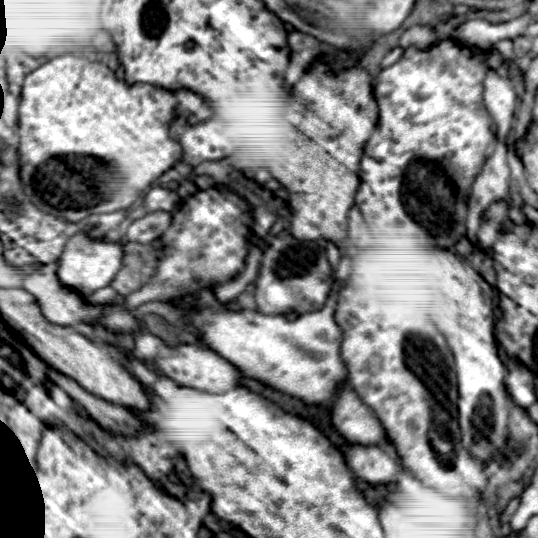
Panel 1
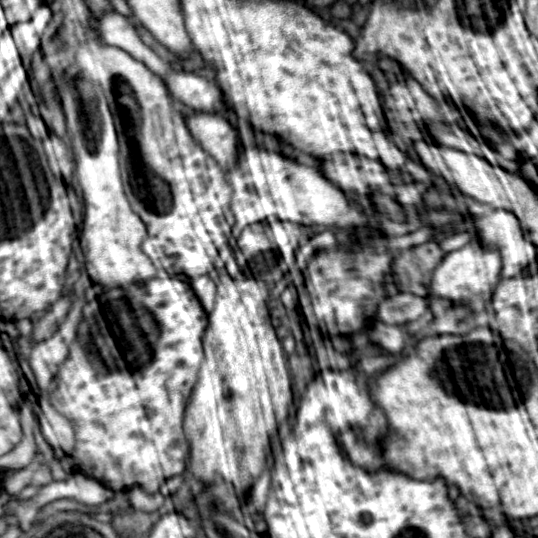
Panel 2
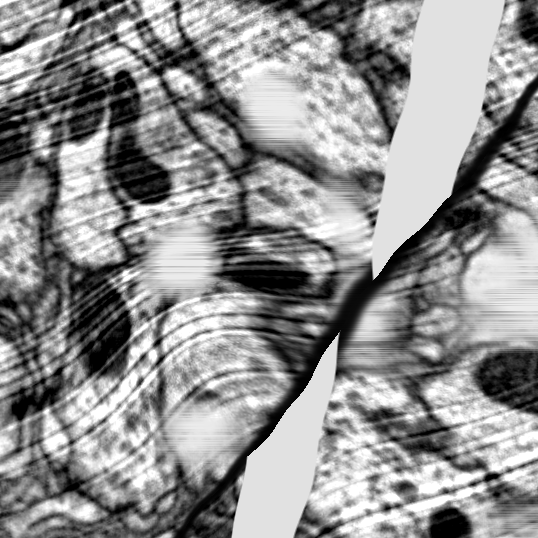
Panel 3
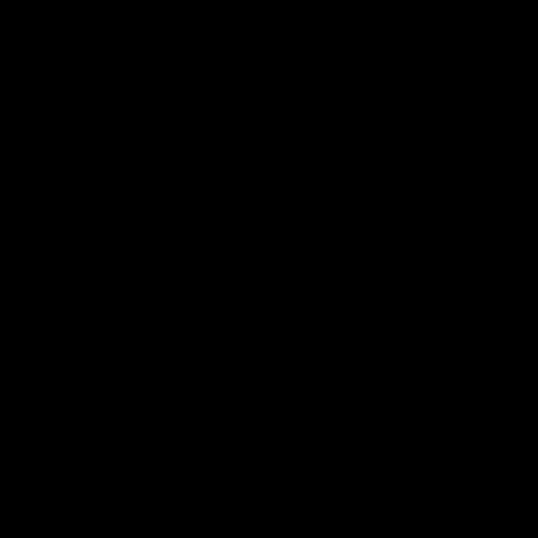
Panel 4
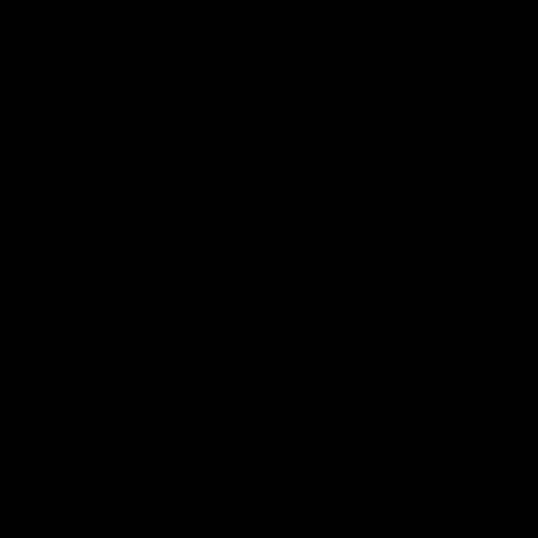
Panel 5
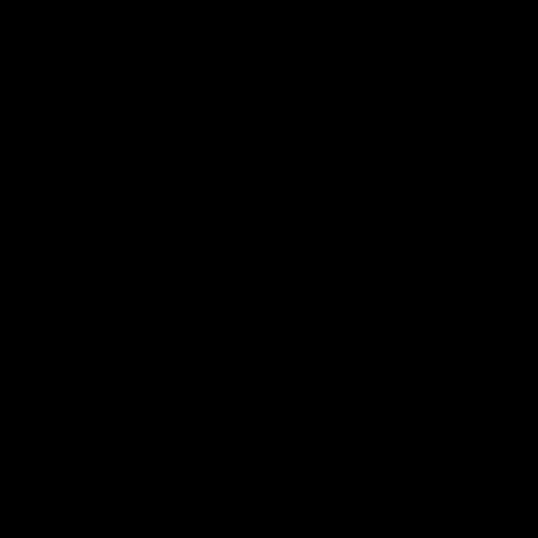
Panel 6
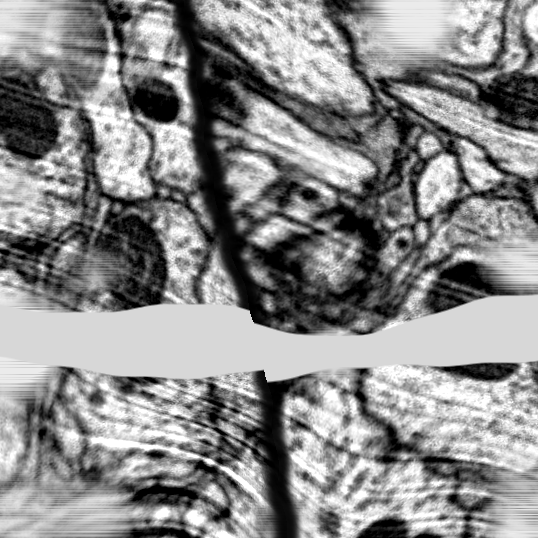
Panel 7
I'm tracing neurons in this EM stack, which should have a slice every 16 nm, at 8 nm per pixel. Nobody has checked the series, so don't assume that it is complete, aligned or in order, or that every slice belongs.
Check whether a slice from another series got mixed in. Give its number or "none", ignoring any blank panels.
none

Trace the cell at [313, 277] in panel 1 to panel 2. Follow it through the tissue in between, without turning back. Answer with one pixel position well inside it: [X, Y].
[264, 251]

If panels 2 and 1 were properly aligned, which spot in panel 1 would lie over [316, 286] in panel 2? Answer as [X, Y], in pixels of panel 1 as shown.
[232, 235]

